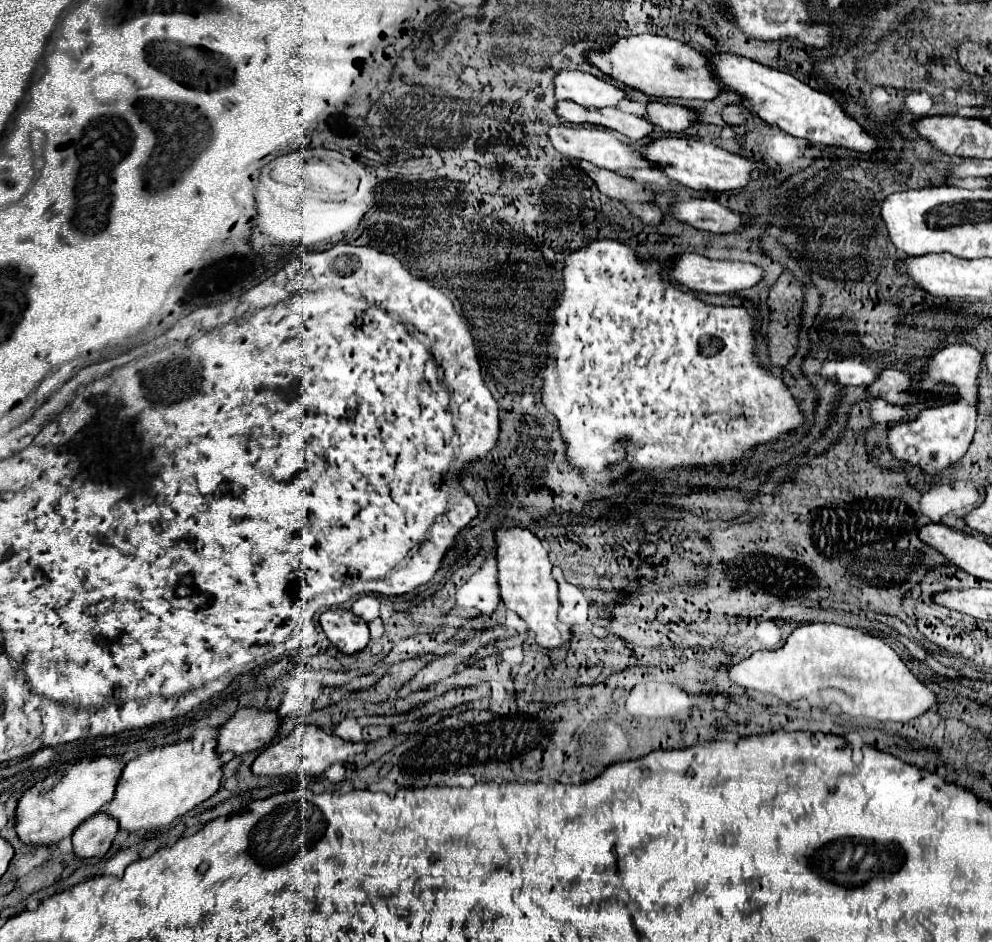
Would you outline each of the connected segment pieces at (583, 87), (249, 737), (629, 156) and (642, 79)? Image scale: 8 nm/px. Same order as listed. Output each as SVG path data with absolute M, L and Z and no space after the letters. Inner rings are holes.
M583 71L555 73L553 87L557 99L571 99L583 107L613 107L625 97L615 85Z
M239 709L227 723L219 727L215 753L233 751L235 755L243 755L263 745L275 737L279 727L279 717L275 711L259 713L257 709Z
M555 125L549 129L549 141L551 145L565 157L571 157L571 159L583 159L583 161L589 161L597 167L603 167L603 169L631 169L631 167L653 167L653 163L647 163L643 161L643 157L633 151L627 143L619 141L615 135L611 135L611 131L607 129L601 129L601 127L583 127L583 125Z
M653 33L621 37L605 49L585 51L583 57L587 65L599 69L609 79L655 99L713 99L721 91L703 53L681 45L681 41Z

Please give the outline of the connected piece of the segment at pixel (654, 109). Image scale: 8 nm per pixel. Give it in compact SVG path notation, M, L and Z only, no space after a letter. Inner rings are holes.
M653 101L647 107L643 117L655 129L671 131L671 133L681 133L695 119L695 113L691 109L685 109L685 107L679 107L679 105L665 105L665 103Z

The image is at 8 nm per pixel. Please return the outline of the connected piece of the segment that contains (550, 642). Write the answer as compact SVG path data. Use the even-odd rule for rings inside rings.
M521 525L497 527L495 543L497 543L499 589L505 607L515 611L527 623L527 627L535 633L535 641L541 647L553 649L563 645L571 637L571 631L567 625L557 621L557 609L559 609L557 581L553 579L551 573L553 565L549 561L547 547L537 539L537 535L533 535L529 529Z

